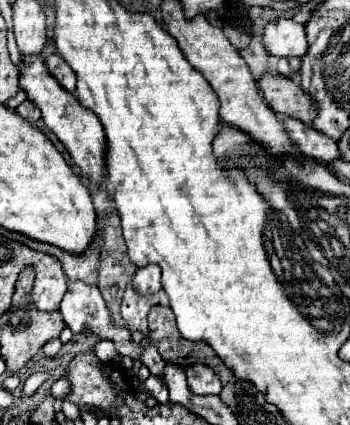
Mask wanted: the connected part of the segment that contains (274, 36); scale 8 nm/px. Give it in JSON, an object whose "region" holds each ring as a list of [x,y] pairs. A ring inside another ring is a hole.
{"region":[[[273,19],[263,29],[263,45],[275,57],[301,57],[307,49],[305,29],[293,19]]]}

